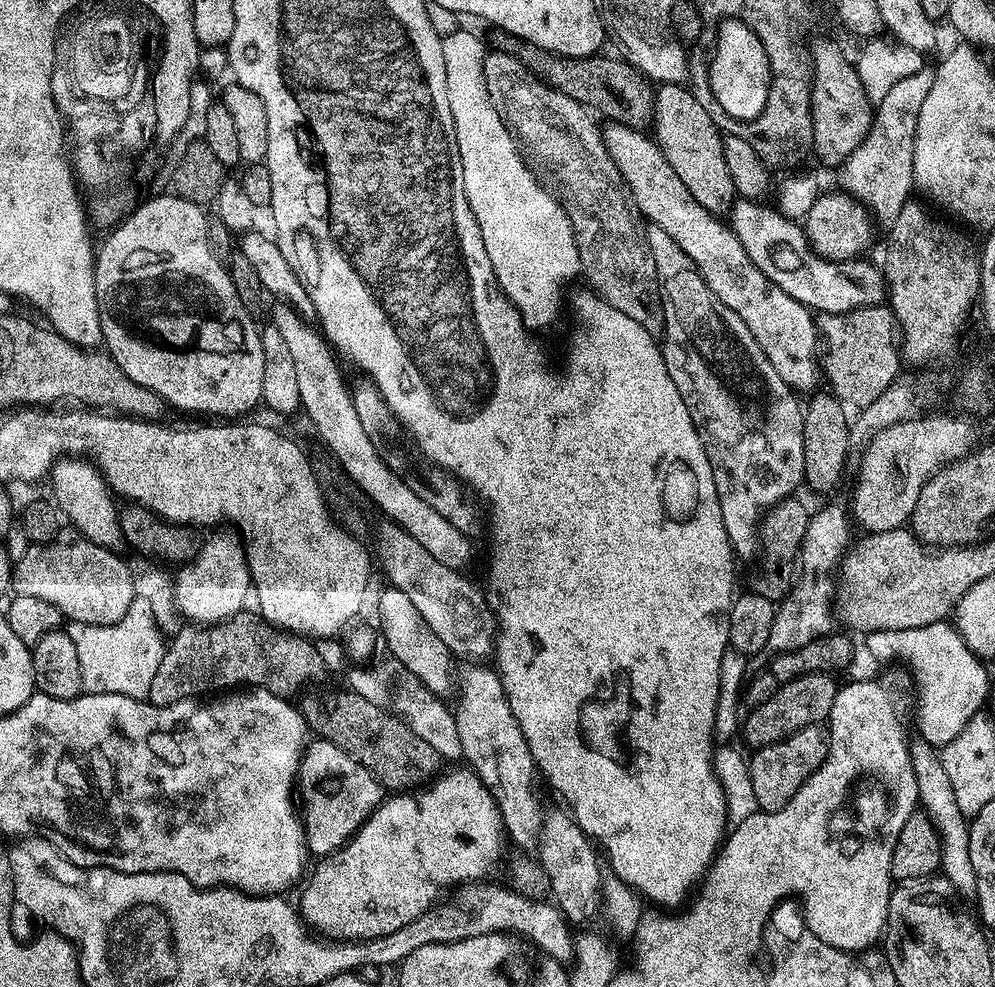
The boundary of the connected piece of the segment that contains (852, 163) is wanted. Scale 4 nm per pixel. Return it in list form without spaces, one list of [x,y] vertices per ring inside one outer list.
[[[931,67],[920,68],[917,72],[909,71],[894,84],[890,94],[880,104],[875,105],[872,113],[872,125],[858,150],[846,158],[846,162],[838,169],[840,175],[839,187],[853,199],[859,201],[869,213],[874,214],[875,219],[881,220],[884,226],[891,226],[898,210],[902,210],[904,204],[909,203],[911,192],[914,192],[914,146],[916,145],[916,131],[918,130],[918,114],[922,110],[922,102],[926,102],[926,94],[934,86],[935,71]]]

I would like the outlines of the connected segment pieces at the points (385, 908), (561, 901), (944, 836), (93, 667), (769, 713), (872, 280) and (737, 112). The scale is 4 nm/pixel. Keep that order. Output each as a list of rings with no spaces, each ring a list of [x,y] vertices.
[[[471,770],[464,772],[448,772],[440,781],[437,779],[431,786],[425,787],[419,793],[420,797],[415,800],[412,794],[392,794],[373,810],[371,816],[364,821],[363,826],[356,832],[355,836],[344,845],[338,852],[333,852],[321,859],[320,864],[312,872],[308,885],[300,892],[300,904],[298,903],[298,915],[305,925],[313,933],[327,938],[332,942],[355,942],[357,940],[373,940],[386,934],[394,934],[394,930],[402,930],[402,926],[414,922],[414,918],[437,903],[436,884],[457,885],[459,882],[476,882],[492,868],[492,863],[500,856],[500,836],[505,835],[504,821],[500,818],[500,810],[496,807],[496,799],[490,794],[490,790],[484,785],[476,773]]]
[[[567,811],[543,813],[540,822],[540,839],[538,841],[538,861],[549,875],[551,899],[562,909],[565,917],[580,916],[584,908],[592,912],[596,900],[601,899],[602,871],[596,861],[597,849],[593,841],[579,828]]]
[[[916,738],[908,745],[910,766],[914,770],[914,782],[918,782],[918,804],[928,815],[930,822],[940,835],[940,867],[943,879],[952,883],[952,888],[961,898],[972,898],[976,895],[976,875],[974,865],[970,863],[970,834],[968,833],[969,817],[964,816],[955,801],[954,788],[941,760],[941,753],[935,744]]]
[[[137,594],[132,605],[118,622],[89,624],[75,633],[78,646],[78,666],[82,666],[84,692],[98,694],[126,694],[139,699],[139,691],[132,689],[132,664],[160,665],[166,647],[165,637],[156,627],[150,602],[144,594]]]
[[[821,672],[800,676],[791,680],[789,684],[779,685],[777,692],[768,702],[751,709],[748,717],[742,720],[742,735],[751,746],[763,746],[776,744],[779,740],[785,740],[793,736],[798,730],[809,726],[820,726],[827,721],[830,714],[830,706],[834,706],[834,698],[838,691],[833,677]]]
[[[740,198],[733,203],[730,209],[730,217],[732,216],[732,220],[730,219],[730,227],[732,229],[732,233],[736,235],[738,238],[738,242],[742,244],[742,250],[746,250],[746,254],[750,258],[750,262],[754,262],[754,266],[758,266],[758,270],[762,270],[762,274],[766,274],[766,278],[770,278],[770,282],[774,282],[774,286],[778,286],[782,290],[786,290],[786,294],[790,294],[790,298],[794,298],[798,302],[802,302],[803,304],[807,304],[809,309],[813,313],[816,314],[823,314],[825,312],[850,312],[854,308],[866,308],[869,306],[876,306],[881,303],[885,299],[886,296],[886,281],[878,271],[877,265],[876,268],[872,264],[860,264],[857,263],[855,265],[856,268],[856,277],[847,276],[846,273],[843,272],[841,265],[836,262],[829,262],[827,260],[821,259],[819,255],[808,244],[808,239],[804,237],[804,230],[803,227],[797,221],[788,220],[786,217],[783,216],[775,207],[770,206],[767,208],[766,205],[760,204],[764,202],[757,202],[755,199],[752,198]]]
[[[727,17],[718,25],[714,56],[708,64],[712,96],[721,103],[724,112],[736,120],[753,120],[764,112],[768,103],[771,72],[765,47],[758,36],[740,20]]]

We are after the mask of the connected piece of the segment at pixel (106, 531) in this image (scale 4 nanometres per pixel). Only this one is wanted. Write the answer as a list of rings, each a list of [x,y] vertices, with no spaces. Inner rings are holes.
[[[64,456],[57,459],[48,478],[49,482],[52,482],[51,495],[61,513],[67,521],[69,518],[73,523],[71,525],[78,532],[95,544],[115,549],[116,543],[124,540],[124,532],[120,529],[120,512],[115,504],[117,501],[110,491],[110,485],[103,471],[91,461],[88,462],[78,456]]]

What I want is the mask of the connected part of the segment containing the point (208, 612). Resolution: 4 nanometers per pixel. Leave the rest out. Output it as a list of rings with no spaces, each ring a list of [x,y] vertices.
[[[216,532],[212,537],[205,539],[200,546],[200,552],[193,560],[187,561],[184,568],[174,582],[176,603],[183,619],[188,622],[195,622],[197,625],[219,623],[227,620],[236,612],[245,611],[247,600],[250,600],[250,593],[253,591],[252,572],[248,568],[248,553],[246,544],[232,532]]]

